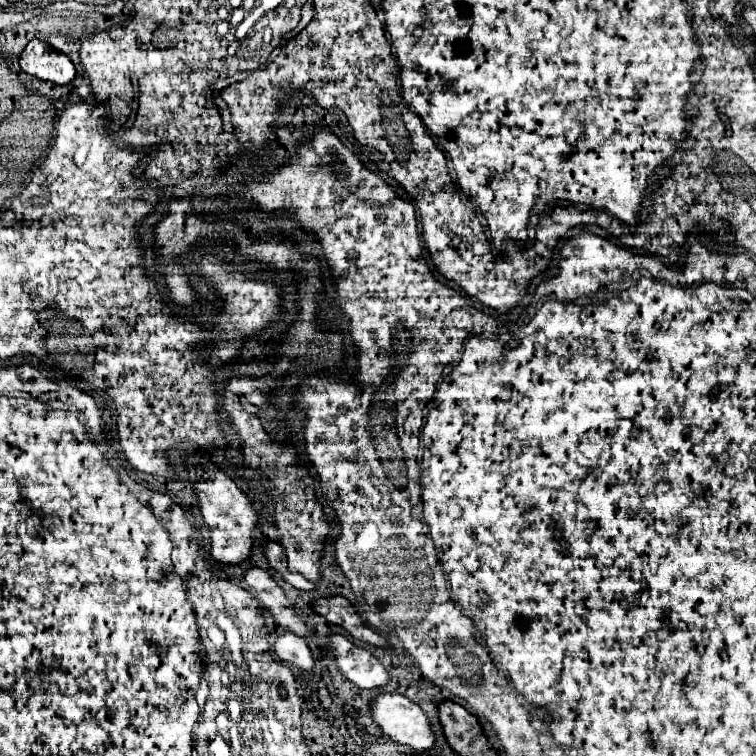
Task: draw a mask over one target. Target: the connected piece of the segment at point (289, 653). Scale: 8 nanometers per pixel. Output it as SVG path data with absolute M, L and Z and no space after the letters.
M287 632L283 636L277 636L275 640L275 646L273 646L275 654L279 660L285 660L301 670L307 670L311 672L311 668L315 666L315 658L305 642L305 638L293 634L293 632Z

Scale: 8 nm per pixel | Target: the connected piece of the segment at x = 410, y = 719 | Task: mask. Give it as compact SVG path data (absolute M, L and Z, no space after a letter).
M379 694L373 700L371 706L373 712L373 720L383 728L383 732L387 736L391 736L395 742L399 744L407 744L411 746L415 752L427 752L433 748L435 744L435 734L431 730L431 722L427 718L427 714L409 698L399 696L399 694Z

